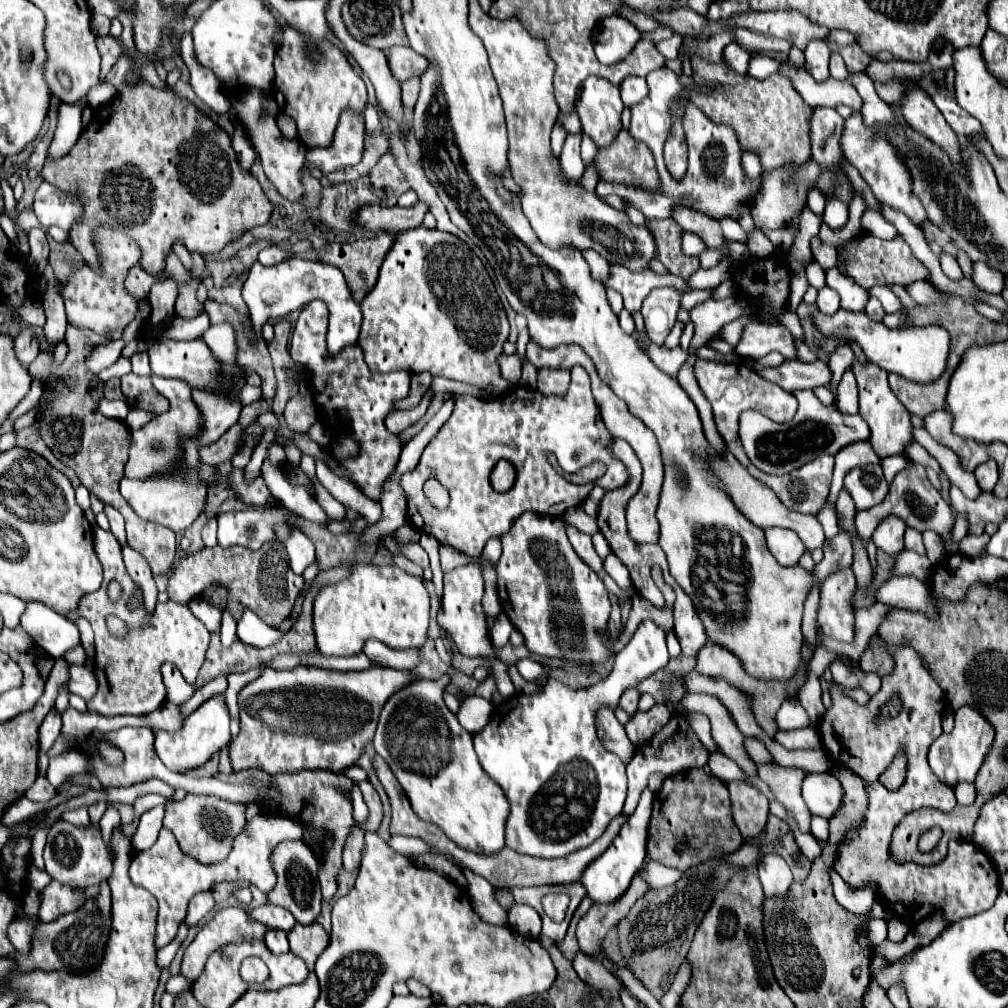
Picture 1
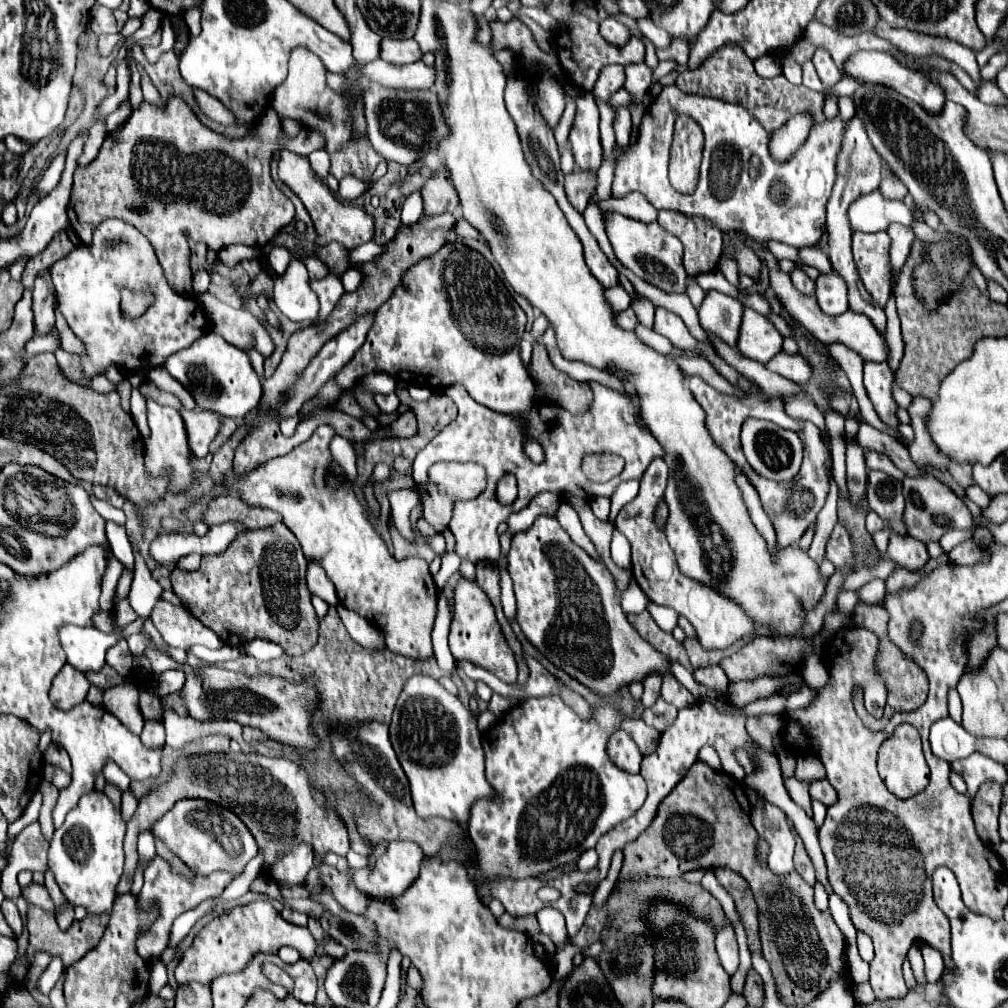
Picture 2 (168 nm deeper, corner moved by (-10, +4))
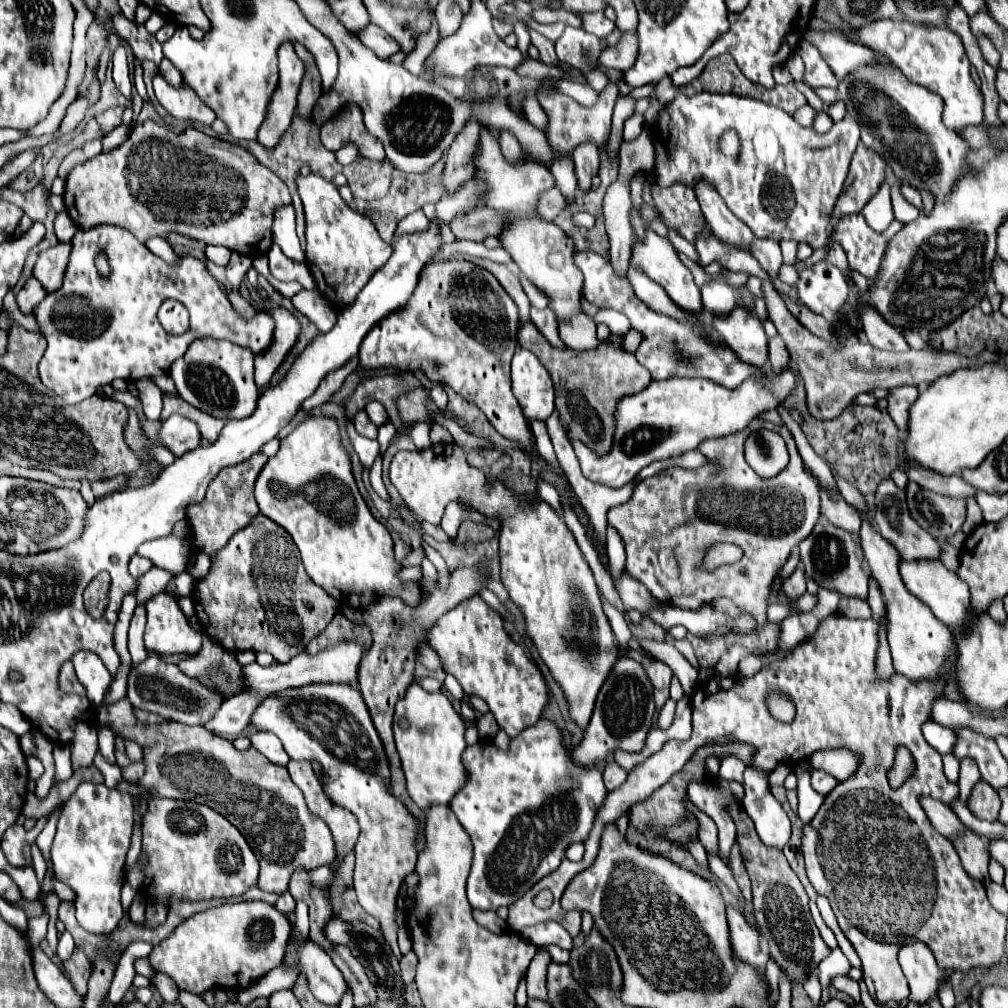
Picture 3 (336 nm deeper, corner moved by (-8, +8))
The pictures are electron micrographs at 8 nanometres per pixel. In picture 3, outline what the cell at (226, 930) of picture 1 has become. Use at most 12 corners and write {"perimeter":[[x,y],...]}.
{"perimeter":[[264,901],[180,923],[148,959],[180,989],[246,989],[290,923]]}

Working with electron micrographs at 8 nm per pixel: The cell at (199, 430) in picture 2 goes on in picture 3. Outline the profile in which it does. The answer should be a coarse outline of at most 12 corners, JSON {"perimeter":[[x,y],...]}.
{"perimeter":[[182,415],[162,421],[158,441],[176,457],[200,445],[196,423]]}

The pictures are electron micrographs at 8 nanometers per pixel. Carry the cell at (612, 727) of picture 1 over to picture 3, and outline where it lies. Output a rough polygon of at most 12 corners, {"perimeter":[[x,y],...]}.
{"perimeter":[[614,761],[604,765],[608,791],[620,787],[628,773]]}

